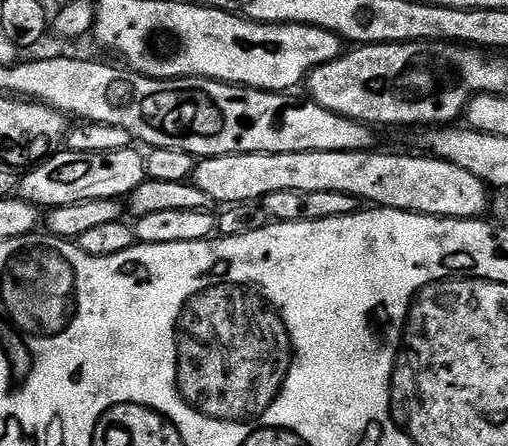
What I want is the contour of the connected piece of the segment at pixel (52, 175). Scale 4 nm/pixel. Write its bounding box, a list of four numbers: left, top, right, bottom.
[18,147,145,209]

